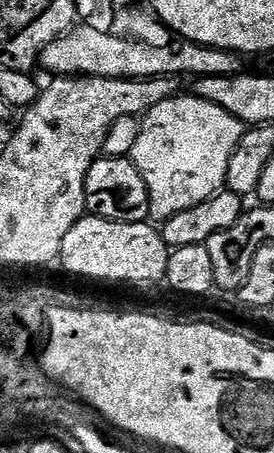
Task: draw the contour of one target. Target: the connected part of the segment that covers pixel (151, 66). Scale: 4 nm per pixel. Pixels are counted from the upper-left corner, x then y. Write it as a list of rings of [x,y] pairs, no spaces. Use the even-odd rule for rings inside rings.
[[[77,25],[66,35],[60,36],[52,43],[45,45],[42,52],[42,67],[56,77],[71,77],[73,75],[89,75],[90,78],[106,77],[107,79],[166,79],[192,75],[191,77],[218,77],[219,75],[238,75],[245,70],[245,60],[235,51],[223,51],[217,47],[200,45],[192,47],[192,43],[177,42],[176,46],[164,47],[164,51],[148,51],[148,47],[138,45],[138,42],[122,43],[120,39],[109,34],[98,33],[87,25]]]

